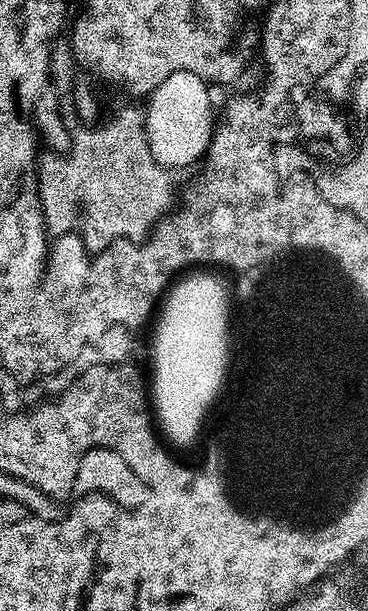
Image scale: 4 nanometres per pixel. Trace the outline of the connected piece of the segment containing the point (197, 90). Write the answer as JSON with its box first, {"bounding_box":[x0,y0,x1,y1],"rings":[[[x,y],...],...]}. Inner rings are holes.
{"bounding_box":[145,71,216,171],"rings":[[[179,71],[172,73],[148,97],[145,123],[151,156],[169,171],[186,167],[207,154],[216,127],[208,87],[197,74]]]}

